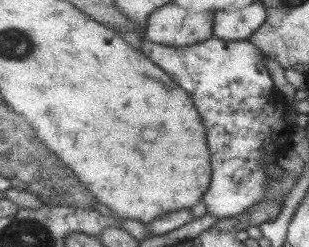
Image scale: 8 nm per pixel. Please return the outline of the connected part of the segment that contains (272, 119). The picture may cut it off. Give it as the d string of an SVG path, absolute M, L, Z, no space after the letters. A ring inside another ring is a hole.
M214 36L208 38L208 40L190 44L188 46L162 46L161 44L154 44L145 38L140 39L140 41L143 54L154 62L154 64L157 64L178 86L180 86L180 88L183 88L185 92L188 93L196 112L198 112L200 122L202 123L202 126L204 126L204 130L206 130L206 146L208 146L208 150L210 150L210 165L212 170L210 183L207 186L206 192L204 192L204 195L202 196L207 214L220 219L233 217L246 211L254 204L263 201L264 192L266 192L265 184L274 179L269 178L266 175L265 170L262 170L262 166L266 163L275 163L276 158L285 156L286 152L291 149L291 135L293 133L292 126L288 126L287 121L284 121L288 101L282 99L280 93L275 89L272 80L268 75L268 71L266 71L266 68L264 67L264 63L262 63L263 57L266 56L261 50L258 50L256 46L247 40L222 40Z

